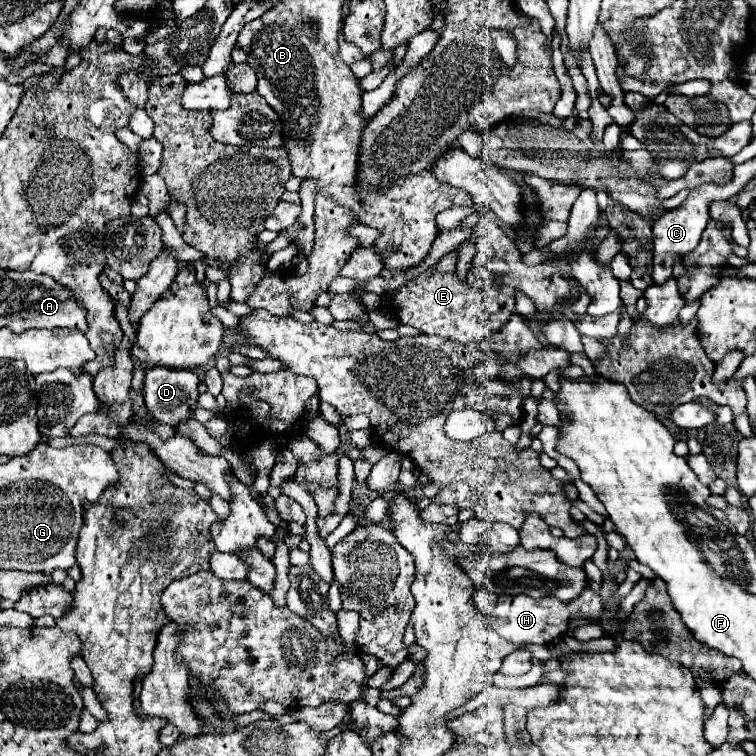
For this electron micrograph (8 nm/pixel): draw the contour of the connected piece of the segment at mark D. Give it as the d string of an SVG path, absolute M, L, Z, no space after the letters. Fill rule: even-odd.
M152 366L146 370L144 378L144 402L148 412L154 416L156 422L176 426L180 420L188 418L190 412L194 412L196 400L198 400L198 376L192 370L180 370L180 368L164 368L164 366Z

